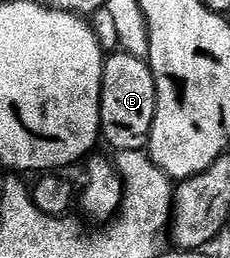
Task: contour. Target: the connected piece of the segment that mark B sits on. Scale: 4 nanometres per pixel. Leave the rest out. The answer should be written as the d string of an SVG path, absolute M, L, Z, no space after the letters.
M115 51L103 63L101 79L101 127L102 140L112 145L112 150L125 151L146 150L147 141L153 131L153 119L157 115L157 83L153 71L146 60Z

